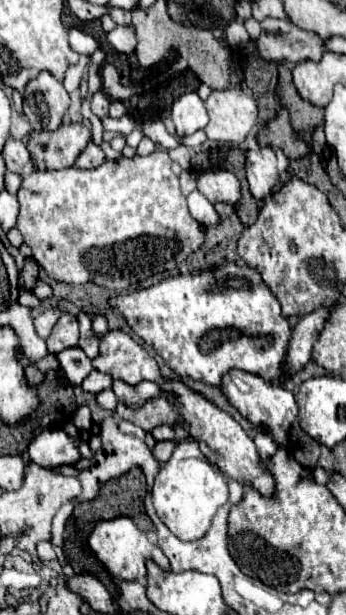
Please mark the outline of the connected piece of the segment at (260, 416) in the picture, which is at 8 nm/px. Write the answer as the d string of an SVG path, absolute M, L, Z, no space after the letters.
M233 369L231 373L227 373L227 377L223 377L223 391L231 405L235 405L245 419L249 419L253 425L267 427L267 433L279 447L287 445L291 423L297 419L297 403L289 389L285 389L283 385L275 385L259 375L249 375Z

